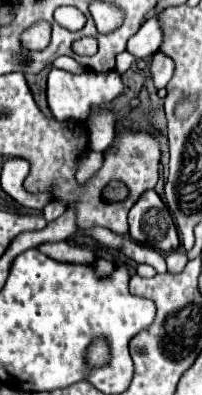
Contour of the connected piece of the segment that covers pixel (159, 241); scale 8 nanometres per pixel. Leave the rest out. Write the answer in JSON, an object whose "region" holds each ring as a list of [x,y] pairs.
{"region":[[[153,189],[145,191],[129,211],[129,235],[133,241],[157,251],[175,251],[179,247],[175,223]]]}

